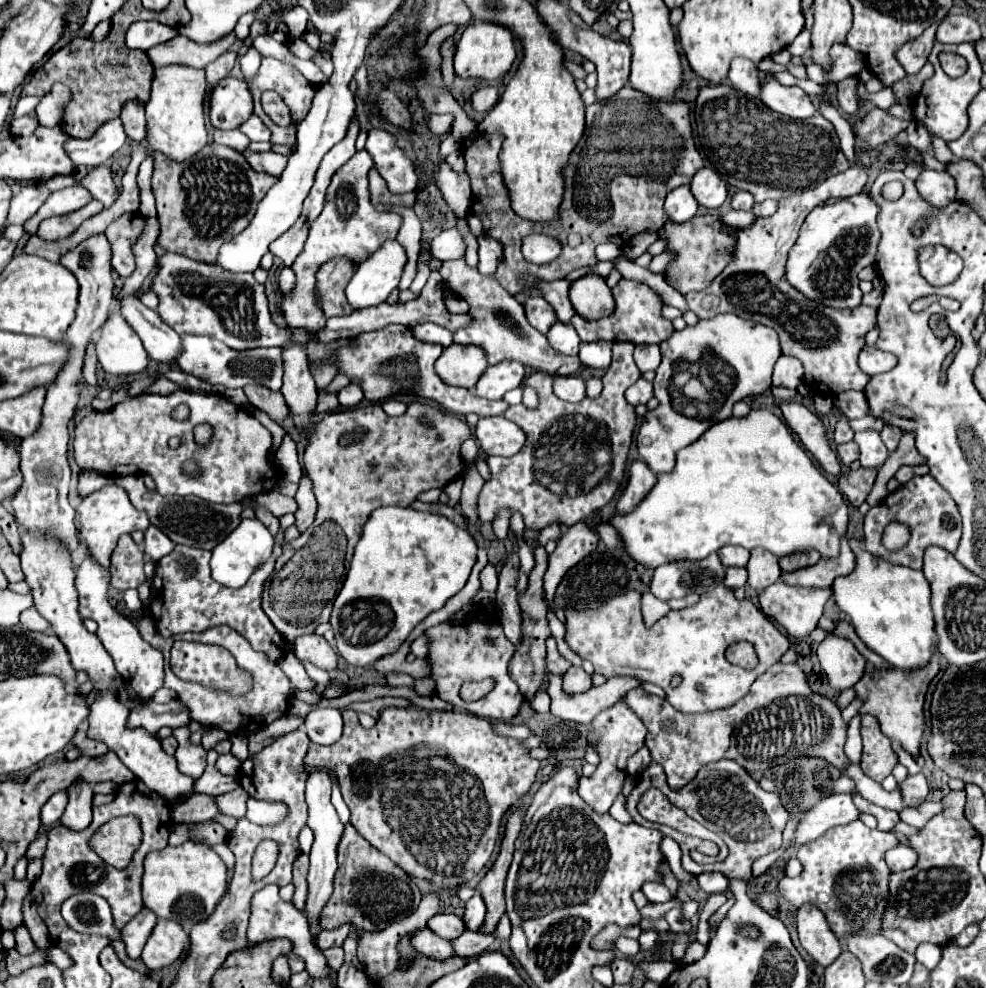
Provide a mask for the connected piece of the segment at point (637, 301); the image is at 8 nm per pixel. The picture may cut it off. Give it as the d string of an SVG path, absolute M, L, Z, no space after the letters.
M621 279L617 283L617 287L613 289L613 297L615 297L615 313L597 321L587 321L579 315L573 317L573 327L577 329L581 341L631 341L631 343L661 343L663 339L667 339L675 329L671 325L671 321L661 317L661 307L663 301L661 297L649 289L645 283L641 281L633 281L633 279Z

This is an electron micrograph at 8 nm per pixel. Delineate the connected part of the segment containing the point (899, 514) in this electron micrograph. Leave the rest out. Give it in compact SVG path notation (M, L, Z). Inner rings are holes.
M931 475L913 477L909 483L901 485L897 491L889 493L877 507L869 509L869 513L865 515L865 539L863 539L865 549L871 555L875 555L883 561L889 561L893 565L905 565L911 569L921 569L923 567L923 551L929 545L937 545L949 553L955 553L959 539L961 539L959 509L957 509L955 501L951 499L951 495L947 495L947 491L943 491L943 487L939 487L939 483ZM893 519L903 521L911 527L911 541L897 553L891 553L881 545L883 527L887 525L887 521L893 521Z

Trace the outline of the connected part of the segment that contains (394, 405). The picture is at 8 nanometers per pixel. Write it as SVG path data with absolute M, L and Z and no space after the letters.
M386 401L382 404L382 408L387 415L395 417L403 415L407 409L407 405L398 401Z

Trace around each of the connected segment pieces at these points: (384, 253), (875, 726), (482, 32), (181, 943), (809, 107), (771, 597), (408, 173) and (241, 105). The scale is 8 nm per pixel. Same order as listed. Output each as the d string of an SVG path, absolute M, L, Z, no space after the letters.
M385 241L383 247L379 251L375 251L373 255L369 255L355 271L355 275L351 277L349 285L347 285L347 301L353 309L365 309L371 305L379 305L387 299L387 295L399 285L401 279L401 271L407 263L407 255L405 249L397 243L397 241Z
M873 715L861 717L861 737L863 737L861 769L867 777L881 783L887 775L891 775L893 767L899 763L897 753L891 749L891 741L881 733L879 721Z
M475 21L467 23L455 51L455 73L459 77L481 77L487 81L503 77L515 61L515 45L513 33L509 27L491 21Z
M157 919L157 925L143 949L143 963L151 971L169 967L173 961L179 959L187 943L189 943L189 935L183 931L179 923Z
M767 79L761 85L761 101L771 111L777 111L791 119L809 119L815 115L815 105L801 87L785 87L777 79Z
M777 581L777 585L767 587L759 595L759 605L761 605L761 611L773 623L781 625L791 637L803 639L803 637L807 637L817 627L829 595L831 595L829 589L815 589L815 587L797 587L797 589L793 589L791 585L783 583L783 581Z
M371 129L365 149L375 161L375 169L385 179L391 193L407 193L417 187L417 173L407 155L397 147L393 133L387 129Z
M225 77L211 91L211 123L215 129L237 129L253 113L253 97L245 79Z

